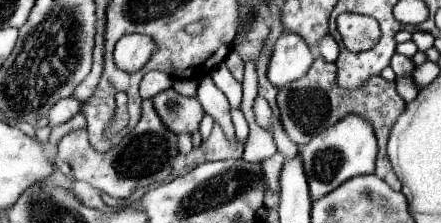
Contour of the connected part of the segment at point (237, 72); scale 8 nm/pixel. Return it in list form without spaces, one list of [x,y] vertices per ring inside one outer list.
[[[231,51],[231,53],[227,55],[227,59],[225,59],[225,65],[229,67],[231,75],[241,83],[241,81],[243,81],[243,59],[241,59],[235,51]]]

